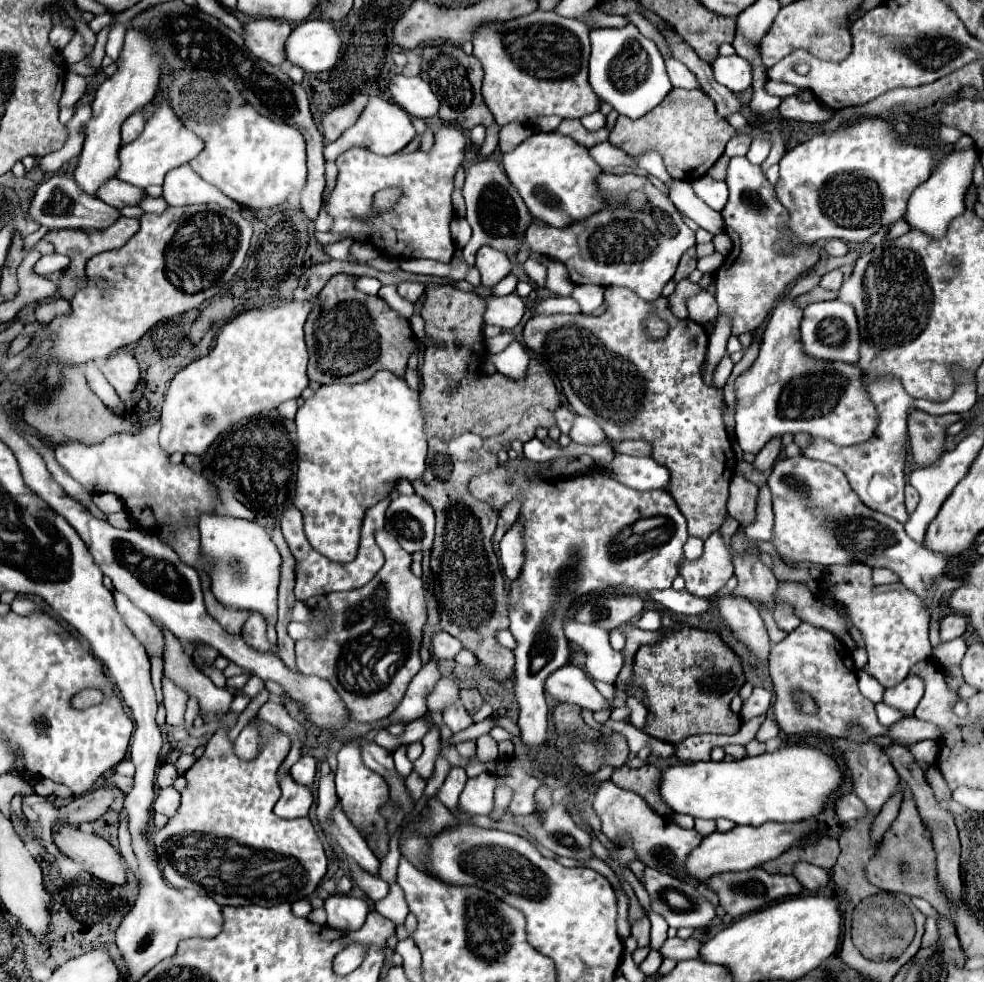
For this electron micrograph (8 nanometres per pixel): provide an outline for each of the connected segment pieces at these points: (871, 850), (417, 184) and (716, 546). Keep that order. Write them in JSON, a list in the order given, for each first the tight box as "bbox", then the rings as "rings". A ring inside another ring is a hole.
[{"bbox":[833,819,879,901],"rings":[[[859,819],[839,837],[841,855],[833,867],[833,881],[845,891],[847,901],[861,901],[879,893],[865,875],[869,859],[879,849],[879,843],[871,839],[871,823],[871,819]]]},{"bbox":[323,123,467,263],"rings":[[[443,123],[441,129],[435,133],[435,143],[429,151],[413,151],[413,153],[395,153],[389,157],[381,157],[371,153],[365,147],[351,147],[343,155],[337,157],[337,187],[333,189],[329,201],[323,205],[323,209],[333,217],[331,233],[349,237],[349,239],[369,239],[375,249],[379,249],[381,255],[397,261],[397,257],[405,259],[433,259],[439,263],[449,263],[455,253],[455,241],[451,239],[449,223],[455,217],[455,209],[449,207],[451,193],[455,191],[455,173],[465,163],[465,145],[467,137],[461,131],[461,127]],[[397,187],[403,195],[397,201],[395,207],[387,211],[379,211],[373,207],[373,195],[379,189]]]},{"bbox":[679,533,733,597],"rings":[[[713,533],[705,541],[705,553],[697,561],[683,561],[679,573],[685,577],[685,589],[695,597],[713,597],[719,589],[723,589],[725,583],[733,577],[733,563],[731,555],[727,553],[727,547],[723,545],[721,535]]]}]

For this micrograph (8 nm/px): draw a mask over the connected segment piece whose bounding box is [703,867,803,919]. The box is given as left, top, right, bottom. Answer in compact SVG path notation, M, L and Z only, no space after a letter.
M761 867L755 869L747 869L747 871L727 871L727 873L717 873L713 877L709 877L707 881L703 881L717 897L721 907L725 909L727 915L731 915L733 919L753 913L757 909L763 909L767 905L771 905L773 901L785 899L785 897L795 897L803 891L803 887L799 885L799 881L793 875L771 875Z

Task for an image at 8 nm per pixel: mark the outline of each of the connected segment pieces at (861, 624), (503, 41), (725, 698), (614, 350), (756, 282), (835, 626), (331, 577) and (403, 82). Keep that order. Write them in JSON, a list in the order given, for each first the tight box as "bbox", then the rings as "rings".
[{"bbox":[821,563,931,689],"rings":[[[861,563],[853,565],[833,565],[833,567],[821,567],[821,593],[835,599],[839,605],[847,609],[847,615],[851,623],[861,631],[865,639],[865,647],[869,653],[869,663],[867,663],[867,673],[873,675],[885,689],[895,687],[899,681],[903,681],[911,669],[921,659],[931,657],[931,643],[929,643],[929,613],[927,607],[923,605],[923,599],[911,593],[909,589],[893,589],[885,593],[875,593],[875,585],[871,581],[871,567],[863,567]]]},{"bbox":[471,11,599,127],"rings":[[[533,11],[509,21],[479,25],[471,33],[473,55],[485,69],[483,97],[495,121],[503,127],[519,121],[533,127],[541,115],[581,119],[599,109],[599,97],[587,81],[589,29],[579,19],[567,19],[555,11]]]},{"bbox":[631,627,745,745],"rings":[[[683,627],[679,633],[667,633],[667,637],[659,645],[641,647],[635,655],[631,683],[645,693],[643,705],[647,707],[647,721],[643,725],[643,733],[665,743],[677,745],[683,739],[701,733],[733,735],[741,727],[741,717],[729,709],[729,703],[745,683],[745,675],[739,657],[725,645],[717,631]]]},{"bbox":[525,288,735,539],"rings":[[[605,288],[607,311],[597,317],[587,315],[535,315],[527,321],[525,345],[539,353],[561,381],[563,393],[577,415],[595,419],[609,439],[645,439],[653,445],[653,459],[671,469],[671,485],[667,487],[677,501],[679,511],[687,519],[689,535],[707,539],[725,521],[729,481],[735,471],[735,453],[723,425],[723,393],[711,389],[703,381],[703,361],[709,335],[703,325],[691,319],[677,319],[669,309],[669,299],[661,297],[653,303],[659,317],[669,323],[669,335],[663,341],[651,341],[643,331],[643,319],[649,315],[649,303],[631,293],[631,289]]]},{"bbox":[715,157,821,335],"rings":[[[735,157],[729,163],[727,179],[729,201],[721,211],[725,221],[725,233],[733,241],[731,253],[725,257],[725,265],[715,273],[715,299],[719,303],[719,315],[731,319],[731,333],[741,335],[755,331],[777,299],[787,291],[787,287],[801,275],[815,269],[821,261],[819,245],[795,245],[791,253],[777,253],[775,241],[789,235],[787,223],[789,213],[777,201],[773,185],[767,181],[765,173],[747,161],[747,157]]]},{"bbox":[775,583,857,651],"rings":[[[779,583],[779,591],[775,593],[775,601],[777,603],[787,601],[789,605],[795,607],[797,615],[803,621],[827,629],[829,633],[835,635],[835,639],[839,639],[851,651],[857,649],[857,643],[849,635],[847,621],[833,607],[815,599],[801,583]]]},{"bbox":[281,499,389,601],"rings":[[[389,499],[381,501],[379,505],[375,505],[371,511],[367,511],[367,517],[363,521],[363,529],[361,529],[361,547],[359,547],[359,555],[355,557],[355,561],[351,563],[335,563],[329,561],[327,557],[319,555],[317,551],[313,551],[313,547],[309,545],[307,537],[303,535],[303,517],[295,507],[289,507],[283,517],[281,517],[281,529],[283,529],[283,537],[295,557],[295,573],[297,573],[297,585],[295,585],[295,597],[299,601],[307,601],[313,595],[327,595],[331,591],[351,591],[357,587],[363,587],[365,583],[369,583],[377,571],[383,567],[383,551],[377,547],[373,533],[383,529],[385,525],[385,509],[389,507]]]},{"bbox":[389,75,439,119],"rings":[[[395,75],[391,79],[389,91],[393,95],[393,101],[413,117],[427,119],[439,113],[439,99],[421,77]]]}]

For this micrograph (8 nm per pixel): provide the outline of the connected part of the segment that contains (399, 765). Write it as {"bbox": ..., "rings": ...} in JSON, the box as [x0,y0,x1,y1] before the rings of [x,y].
{"bbox":[393,745,413,778],"rings":[[[403,745],[393,753],[395,768],[397,769],[397,772],[405,778],[413,770],[413,763],[410,762],[406,756],[406,748],[407,745]]]}

